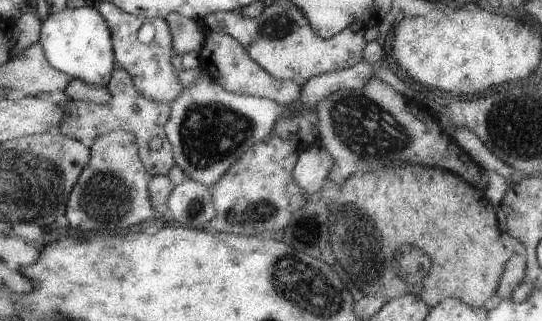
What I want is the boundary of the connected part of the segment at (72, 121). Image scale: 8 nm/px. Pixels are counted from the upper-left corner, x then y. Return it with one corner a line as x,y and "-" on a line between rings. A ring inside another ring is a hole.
114,67
111,71
110,79
105,85
110,95
110,101
106,105
87,104
81,101
72,101
58,96
58,103
63,109
63,118
56,125
55,131
63,136
88,143
112,130
122,130
134,136
137,152
146,169
146,173
166,176
172,165
175,165
171,154
171,145
164,135
164,124
168,119
168,114
172,106
155,101
144,99
133,86
131,77
122,69
-
152,137
158,137
161,141
160,149
151,150
148,142

